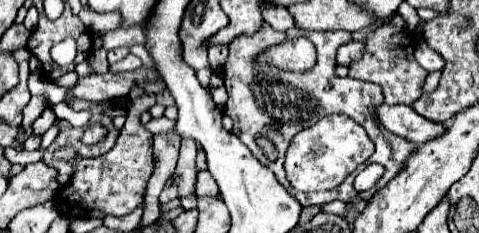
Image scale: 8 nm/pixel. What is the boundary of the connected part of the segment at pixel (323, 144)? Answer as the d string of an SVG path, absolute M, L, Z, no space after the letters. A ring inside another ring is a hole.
M334 114L324 116L310 128L298 132L286 152L286 178L290 180L294 190L300 192L326 192L338 188L358 164L366 162L374 154L374 144L370 142L368 134L358 126L352 118Z

